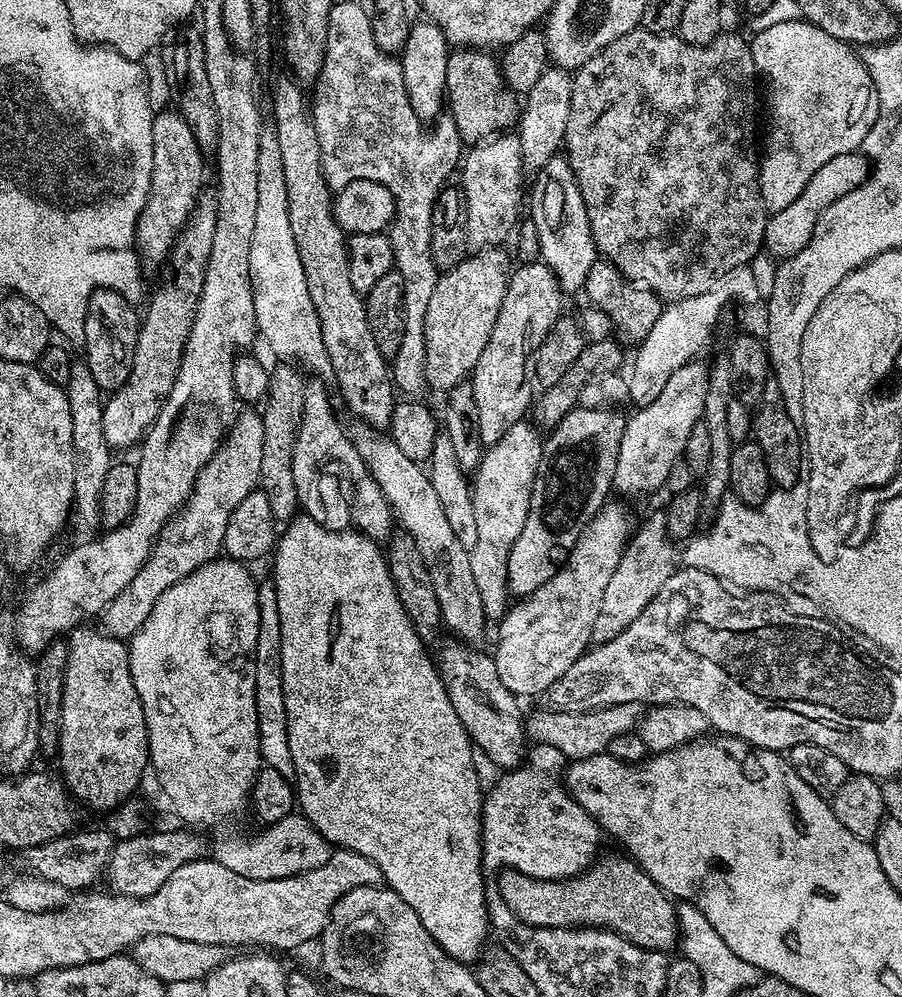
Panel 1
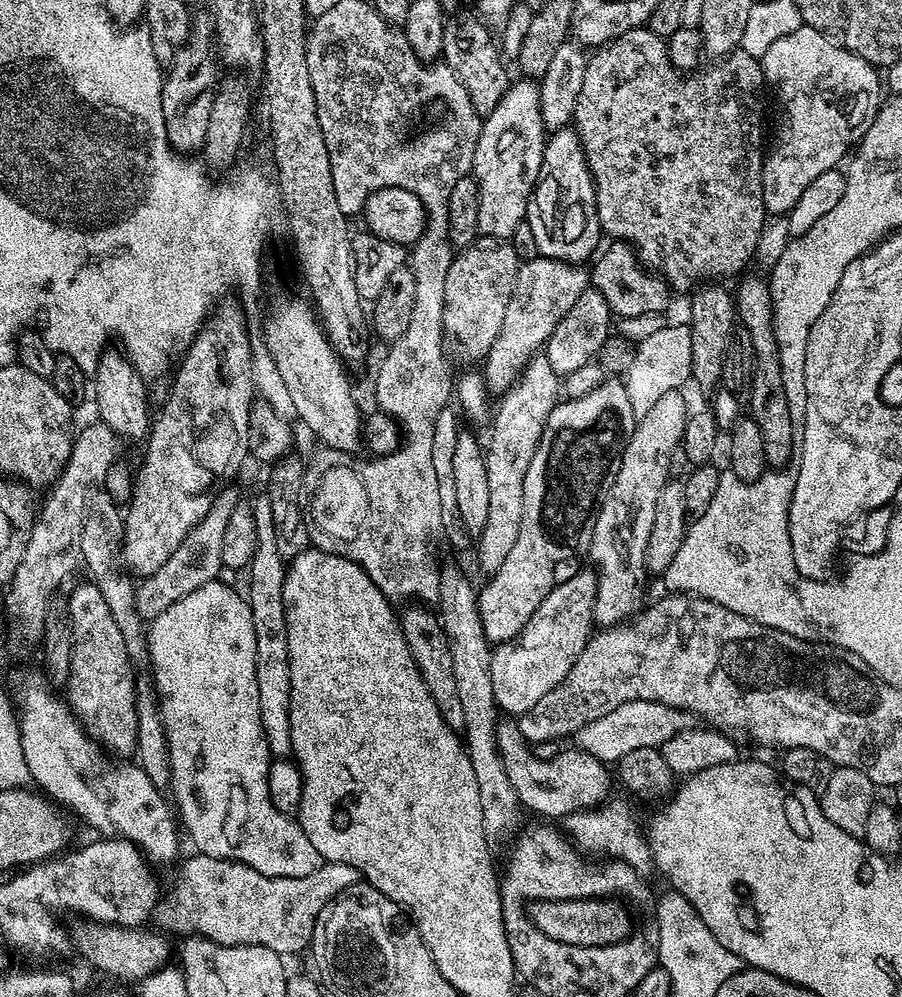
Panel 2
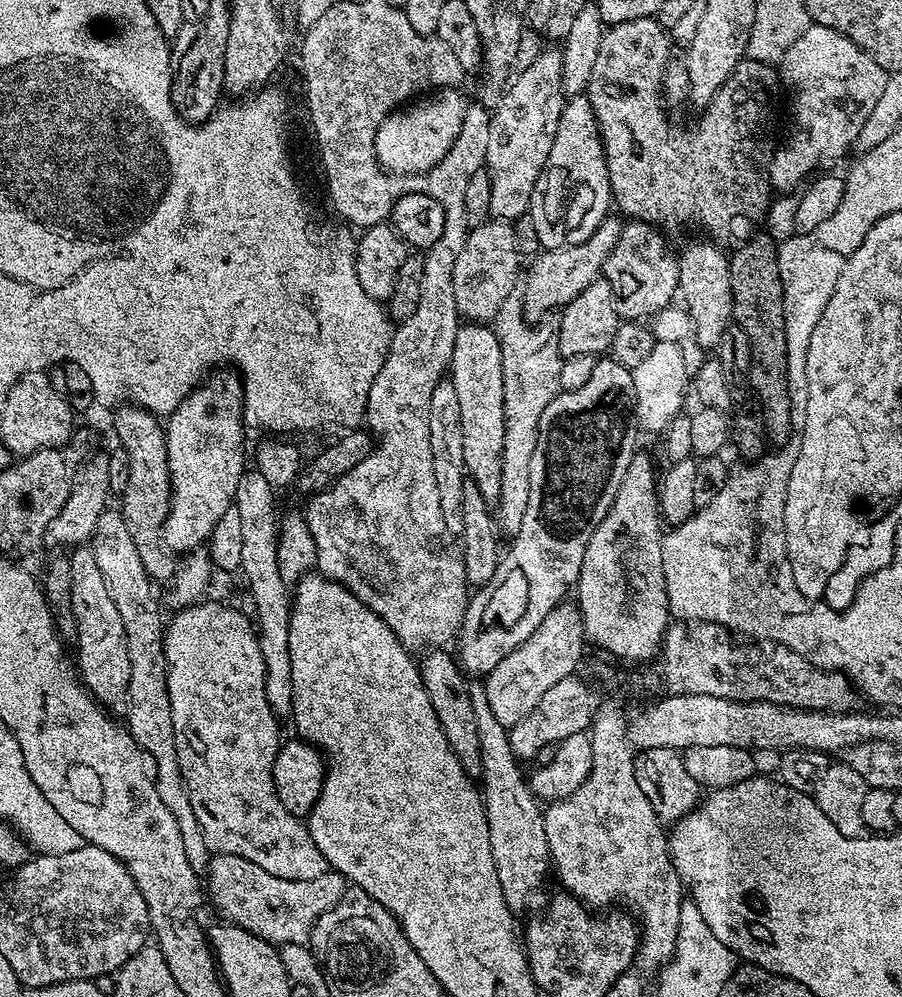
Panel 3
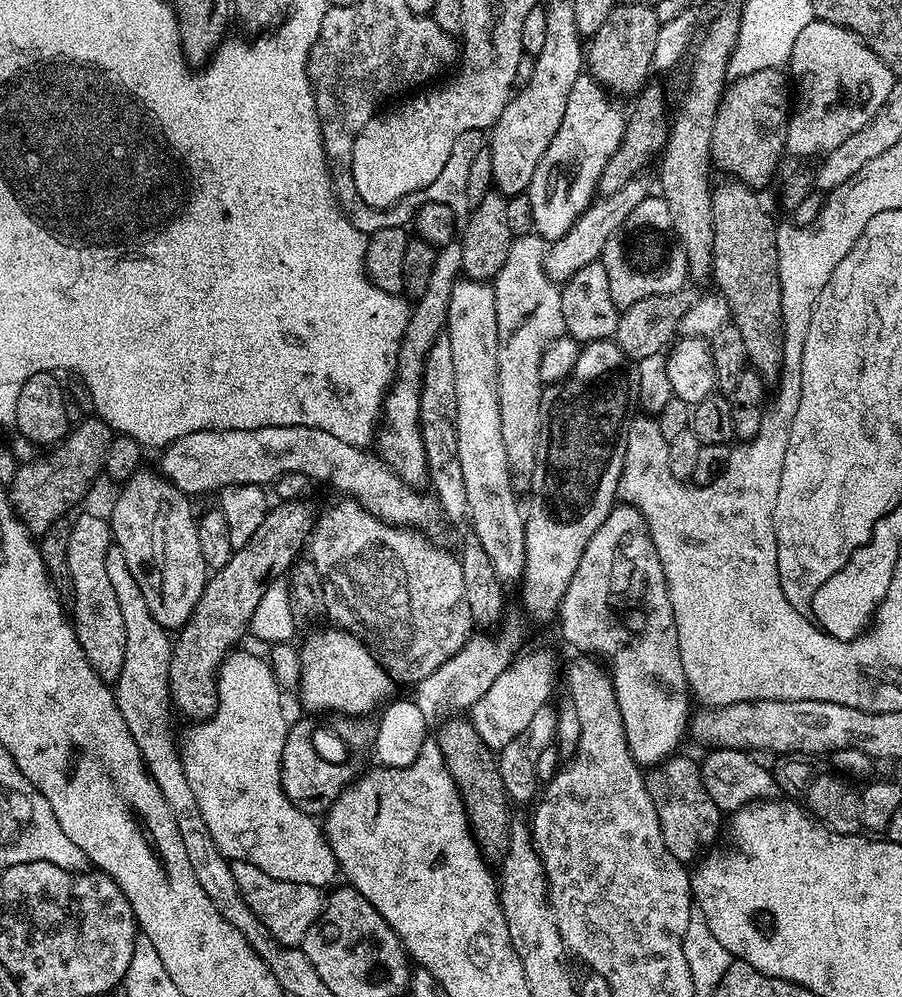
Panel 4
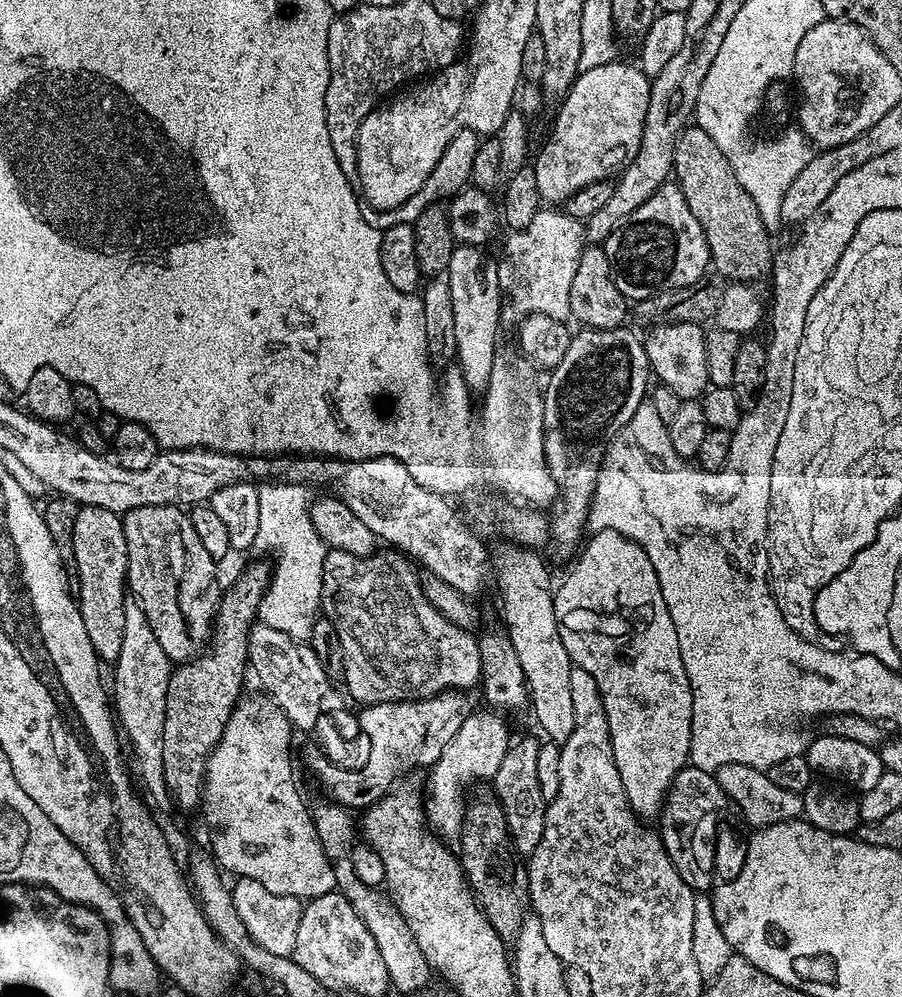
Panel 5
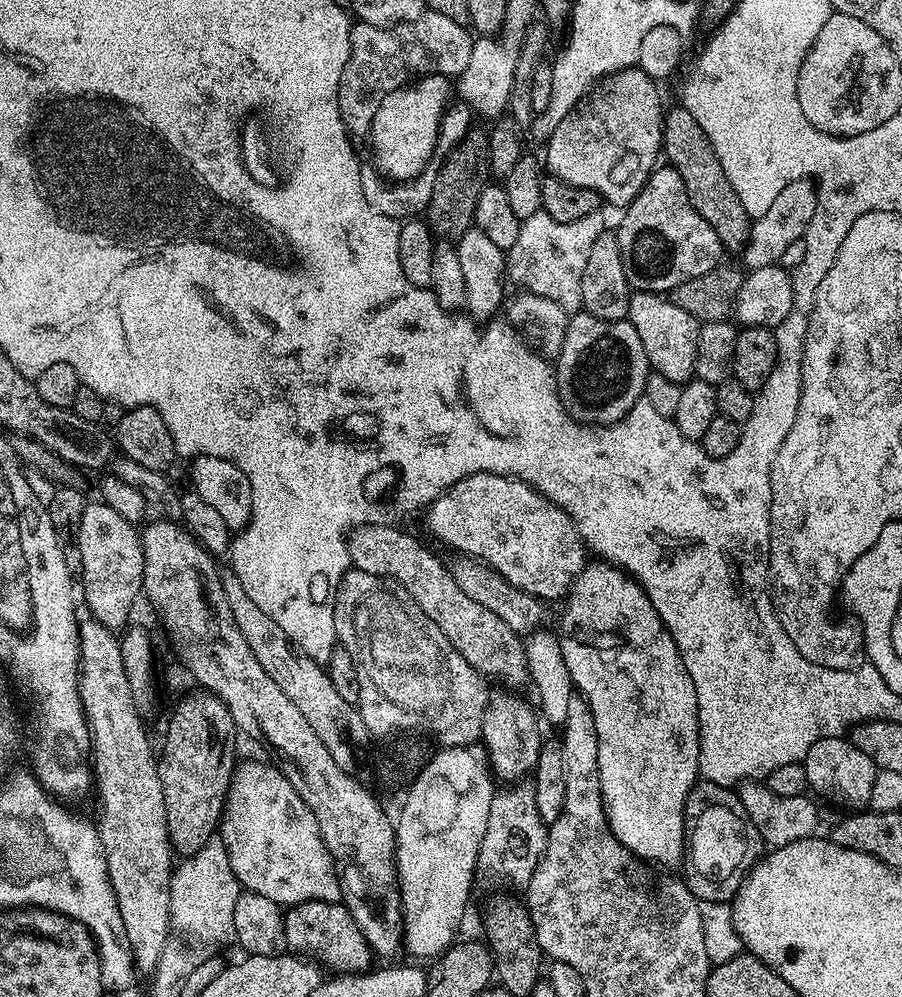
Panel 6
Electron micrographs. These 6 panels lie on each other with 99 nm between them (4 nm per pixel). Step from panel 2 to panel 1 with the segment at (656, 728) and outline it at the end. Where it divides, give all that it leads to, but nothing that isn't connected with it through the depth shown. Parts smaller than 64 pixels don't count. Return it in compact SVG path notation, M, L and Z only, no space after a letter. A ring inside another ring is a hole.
M611 704L605 708L592 708L588 712L543 711L536 712L529 718L527 735L531 739L533 736L536 744L549 744L562 750L562 754L569 761L607 753L614 738L629 735L642 716L642 708L638 704Z

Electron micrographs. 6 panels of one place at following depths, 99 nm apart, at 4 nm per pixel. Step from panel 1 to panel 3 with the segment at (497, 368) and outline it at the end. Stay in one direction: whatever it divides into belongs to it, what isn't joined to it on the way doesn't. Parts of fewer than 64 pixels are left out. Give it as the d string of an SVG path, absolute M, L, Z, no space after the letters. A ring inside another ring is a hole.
M609 214L604 221L578 246L566 246L565 248L549 248L541 251L531 261L532 264L522 276L524 292L522 291L522 303L524 306L524 317L530 322L540 322L545 319L547 312L555 313L569 304L590 282L594 282L603 273L606 258L610 258L610 250L614 250L614 242L618 242L618 234L622 227L622 220L619 215Z

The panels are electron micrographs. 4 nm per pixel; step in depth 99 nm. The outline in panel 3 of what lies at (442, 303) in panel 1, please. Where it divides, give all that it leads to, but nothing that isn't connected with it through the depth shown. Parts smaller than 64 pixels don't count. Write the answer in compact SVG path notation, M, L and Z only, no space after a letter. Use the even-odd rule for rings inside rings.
M487 220L475 225L454 262L454 300L457 313L467 321L489 323L502 302L515 291L522 258L517 252L513 225L509 221Z

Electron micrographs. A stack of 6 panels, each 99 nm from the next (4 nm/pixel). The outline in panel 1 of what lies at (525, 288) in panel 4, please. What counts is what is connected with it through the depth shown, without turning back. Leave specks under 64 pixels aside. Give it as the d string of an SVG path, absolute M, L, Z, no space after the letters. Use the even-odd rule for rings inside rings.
M527 422L510 426L498 442L487 445L484 459L474 473L471 483L474 518L480 540L474 542L468 557L470 570L474 570L474 582L482 594L484 615L496 622L510 607L508 590L508 559L522 526L526 526L526 514L530 514L530 494L536 477L536 467L544 456L544 440Z

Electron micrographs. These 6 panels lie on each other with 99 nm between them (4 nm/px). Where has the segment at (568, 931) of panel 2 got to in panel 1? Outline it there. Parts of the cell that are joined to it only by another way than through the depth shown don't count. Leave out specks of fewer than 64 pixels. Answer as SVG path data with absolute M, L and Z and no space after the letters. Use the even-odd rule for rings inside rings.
M608 856L605 860L597 859L580 875L570 876L566 880L535 880L521 872L504 870L499 873L498 887L506 906L510 906L510 910L514 910L514 914L522 922L533 924L536 928L579 928L581 926L610 928L640 948L649 948L652 952L671 953L671 948L677 947L680 938L673 897L663 892L637 866L635 860L620 856Z

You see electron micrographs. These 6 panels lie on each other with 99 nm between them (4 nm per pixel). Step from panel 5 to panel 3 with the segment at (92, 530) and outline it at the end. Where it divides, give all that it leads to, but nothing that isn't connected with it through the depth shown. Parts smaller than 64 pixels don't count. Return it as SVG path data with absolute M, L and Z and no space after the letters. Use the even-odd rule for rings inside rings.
M77 546L71 549L70 570L72 571L70 602L72 603L72 613L76 619L74 667L78 673L78 679L86 691L91 694L93 700L101 706L108 706L111 700L127 701L128 683L130 682L130 654L126 650L126 630L122 630L122 618L114 607L114 600L110 598L110 590L106 590L106 582L102 579L102 572L98 570L98 564L94 562L91 547Z

